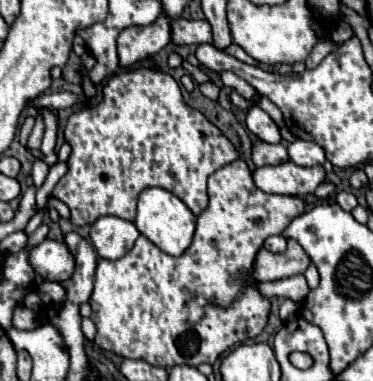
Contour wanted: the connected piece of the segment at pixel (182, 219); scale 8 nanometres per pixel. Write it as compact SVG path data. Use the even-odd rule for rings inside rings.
M147 188L139 194L135 226L143 236L147 236L163 252L167 252L171 256L181 256L193 240L195 216L175 194L171 194L163 188Z

